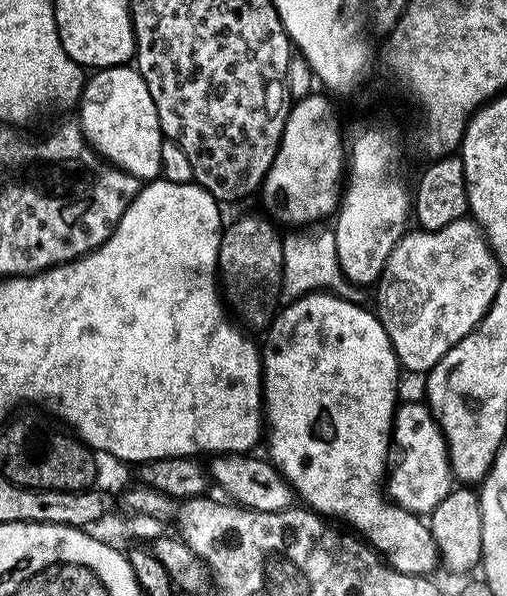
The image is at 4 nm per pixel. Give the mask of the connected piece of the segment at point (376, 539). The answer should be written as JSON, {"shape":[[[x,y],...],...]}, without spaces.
{"shape":[[[311,292],[297,301],[288,302],[269,322],[267,332],[264,334],[264,336],[266,335],[265,345],[263,341],[263,348],[261,349],[263,425],[267,430],[267,445],[269,441],[267,457],[285,477],[286,481],[289,482],[294,494],[300,500],[302,497],[305,500],[302,502],[312,509],[314,513],[319,513],[322,517],[332,519],[334,522],[344,523],[352,532],[360,535],[378,553],[382,554],[393,569],[414,575],[429,575],[432,574],[433,568],[438,568],[439,558],[435,547],[435,539],[431,535],[428,524],[418,514],[408,513],[403,507],[399,507],[394,501],[389,500],[386,490],[383,488],[383,482],[387,477],[387,462],[391,457],[393,416],[397,413],[399,404],[399,398],[397,398],[399,362],[380,316],[376,312],[368,313],[363,306],[364,304],[355,301],[345,301],[344,298],[338,297],[333,292]]]}

